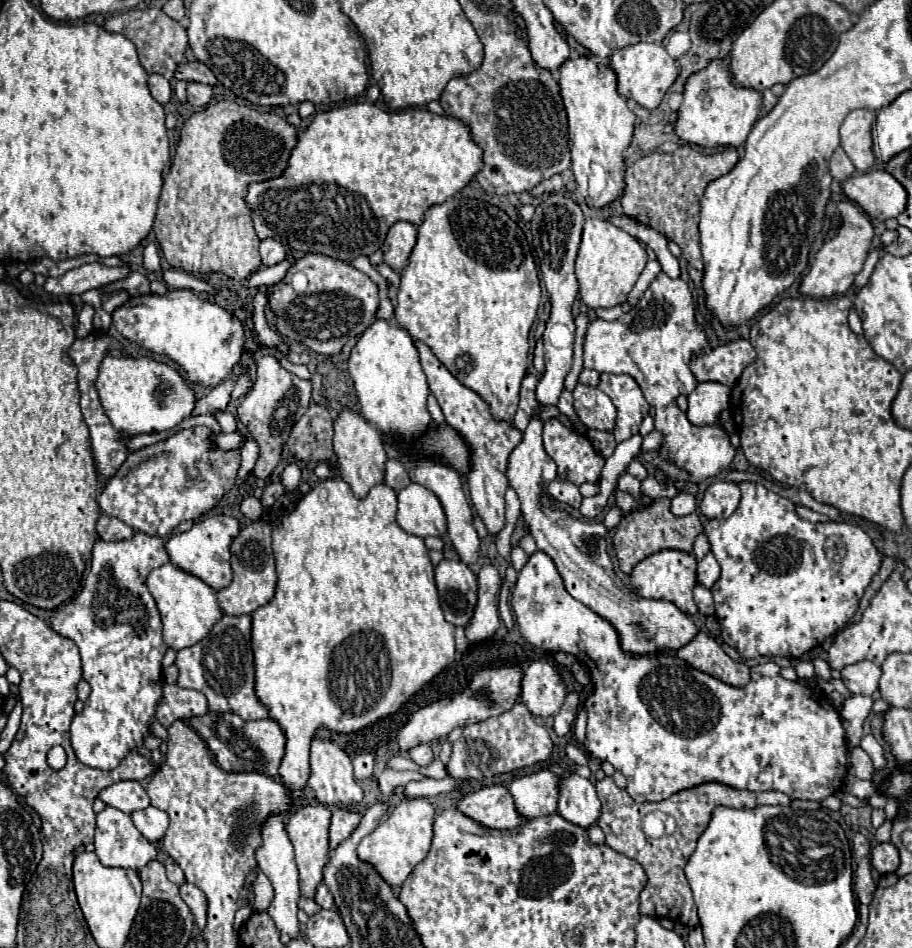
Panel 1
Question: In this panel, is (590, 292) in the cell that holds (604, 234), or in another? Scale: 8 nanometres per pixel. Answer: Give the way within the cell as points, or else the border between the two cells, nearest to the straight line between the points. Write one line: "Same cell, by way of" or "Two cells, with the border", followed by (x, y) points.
Same cell, by way of (589, 292)

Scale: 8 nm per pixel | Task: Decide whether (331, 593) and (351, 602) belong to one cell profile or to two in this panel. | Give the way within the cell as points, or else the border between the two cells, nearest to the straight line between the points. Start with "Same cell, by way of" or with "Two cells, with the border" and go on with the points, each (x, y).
Same cell, by way of (341, 598)

